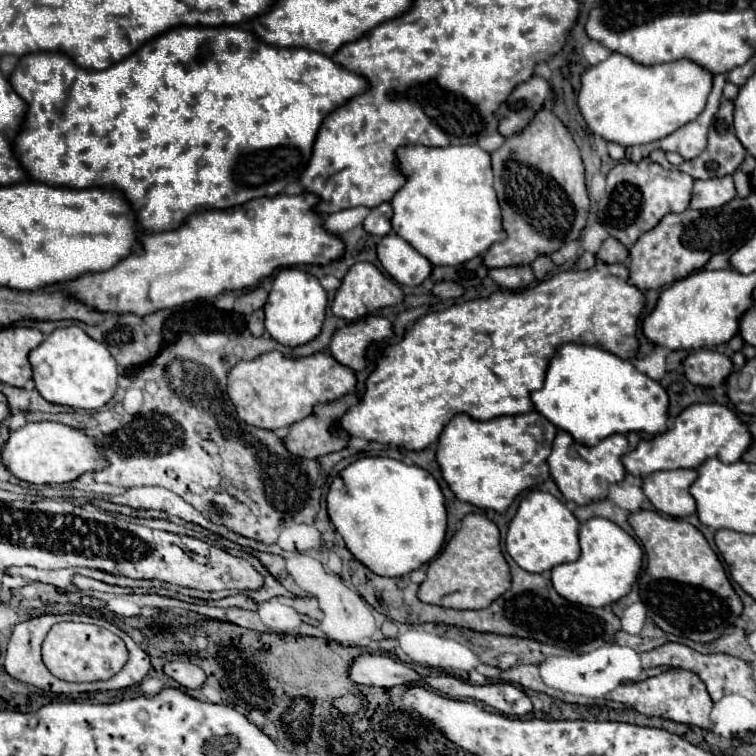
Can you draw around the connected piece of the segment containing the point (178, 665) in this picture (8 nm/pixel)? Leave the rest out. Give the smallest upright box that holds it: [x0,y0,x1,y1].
[164,662,206,690]

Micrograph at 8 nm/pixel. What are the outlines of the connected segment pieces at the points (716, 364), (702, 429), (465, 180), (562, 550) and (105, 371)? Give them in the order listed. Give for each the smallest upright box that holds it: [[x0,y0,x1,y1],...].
[[684,348,734,388],[622,404,752,476],[392,146,506,266],[506,490,580,574],[30,326,118,410]]

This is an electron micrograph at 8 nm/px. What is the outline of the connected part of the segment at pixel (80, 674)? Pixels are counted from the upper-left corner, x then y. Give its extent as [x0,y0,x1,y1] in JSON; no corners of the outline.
[42,622,110,682]

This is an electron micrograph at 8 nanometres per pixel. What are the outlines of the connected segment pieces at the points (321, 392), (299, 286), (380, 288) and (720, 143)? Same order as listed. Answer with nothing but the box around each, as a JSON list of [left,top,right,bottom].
[[228,352,356,430],[264,268,328,348],[332,262,404,322],[676,100,746,178]]

